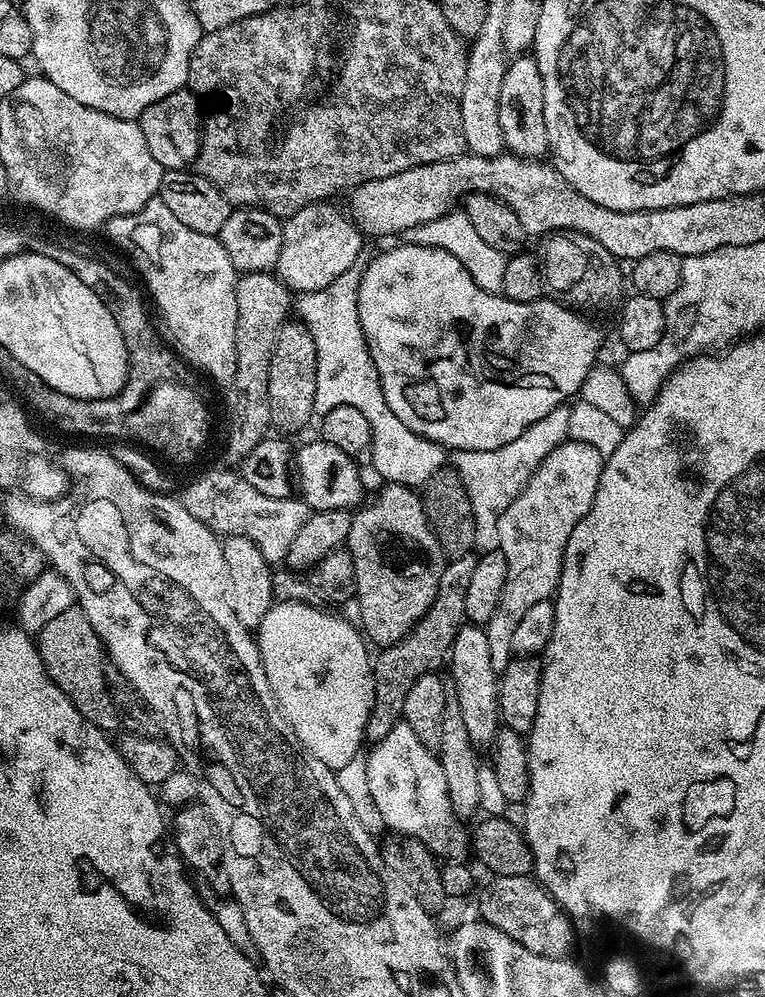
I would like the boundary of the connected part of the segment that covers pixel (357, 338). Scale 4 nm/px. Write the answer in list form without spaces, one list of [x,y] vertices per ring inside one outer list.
[[[357,266],[346,270],[346,274],[334,278],[330,286],[322,290],[305,292],[294,300],[294,312],[299,323],[310,330],[316,351],[316,389],[314,390],[314,413],[323,414],[334,410],[334,406],[354,406],[370,422],[372,455],[370,464],[376,467],[381,481],[390,484],[404,484],[419,489],[439,468],[445,467],[446,449],[438,442],[430,442],[398,422],[394,410],[386,406],[378,370],[370,358],[366,338],[362,334],[362,322],[358,318],[358,286],[364,273]]]

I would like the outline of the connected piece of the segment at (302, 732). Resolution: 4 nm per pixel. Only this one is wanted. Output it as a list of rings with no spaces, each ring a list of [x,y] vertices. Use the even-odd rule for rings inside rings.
[[[273,603],[254,639],[288,728],[318,762],[337,770],[361,755],[360,744],[365,743],[366,718],[374,702],[373,661],[361,629],[324,611],[315,604]]]

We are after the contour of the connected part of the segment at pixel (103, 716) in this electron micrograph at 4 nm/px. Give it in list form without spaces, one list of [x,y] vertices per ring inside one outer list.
[[[78,606],[62,610],[55,618],[50,618],[38,633],[40,657],[48,671],[48,677],[78,706],[78,714],[86,722],[94,722],[102,731],[112,734],[120,728],[120,715],[110,698],[108,679],[104,673],[106,653],[99,634],[90,626],[90,618]]]

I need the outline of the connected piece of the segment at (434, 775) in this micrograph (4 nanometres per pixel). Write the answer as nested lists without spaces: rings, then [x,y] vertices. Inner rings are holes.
[[[403,722],[396,724],[386,738],[375,741],[372,753],[367,753],[366,773],[369,778],[370,792],[374,798],[374,805],[378,806],[378,812],[384,819],[385,825],[393,833],[410,838],[418,838],[431,852],[440,858],[460,858],[463,852],[470,848],[470,836],[463,832],[456,823],[458,817],[452,811],[450,798],[446,790],[446,777],[442,775],[439,755],[433,749],[427,748],[422,742],[418,742],[418,734],[410,730],[410,726]]]

